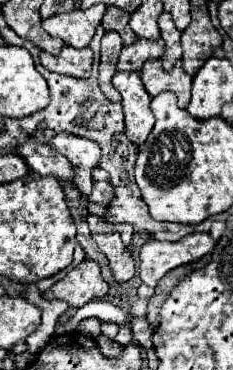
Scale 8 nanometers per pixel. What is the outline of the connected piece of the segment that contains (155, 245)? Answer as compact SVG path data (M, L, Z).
M190 233L190 235L186 235L186 237L182 237L180 241L174 241L174 243L156 241L156 239L148 241L140 249L140 277L148 287L156 287L156 281L162 279L170 269L204 257L206 253L210 253L214 249L214 245L216 245L216 241L208 233Z

